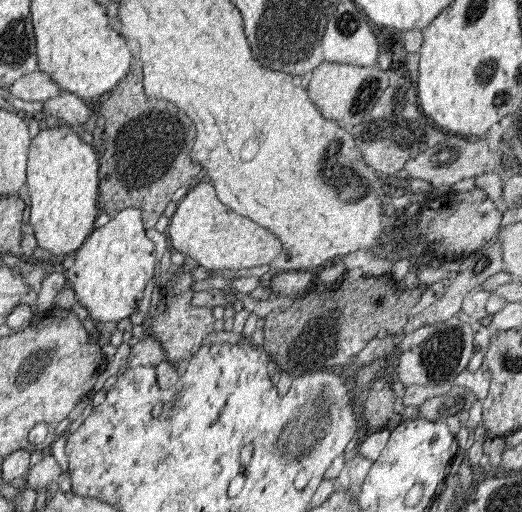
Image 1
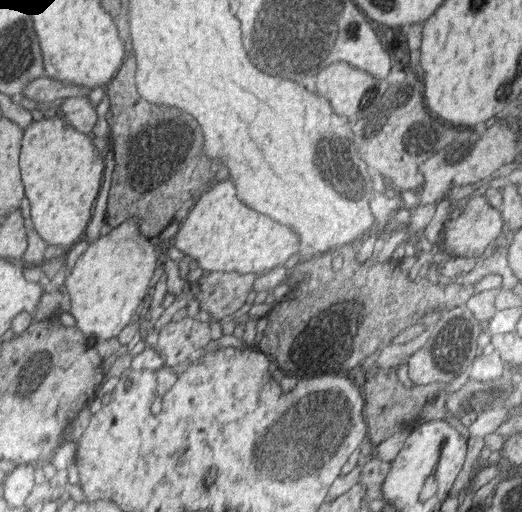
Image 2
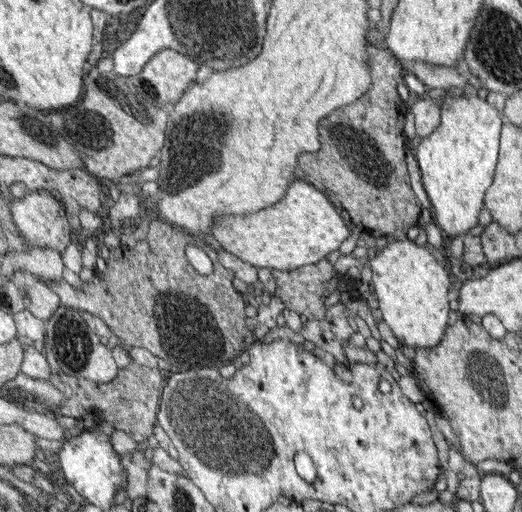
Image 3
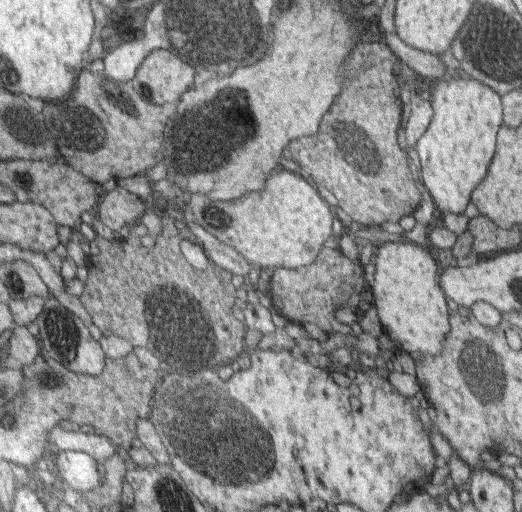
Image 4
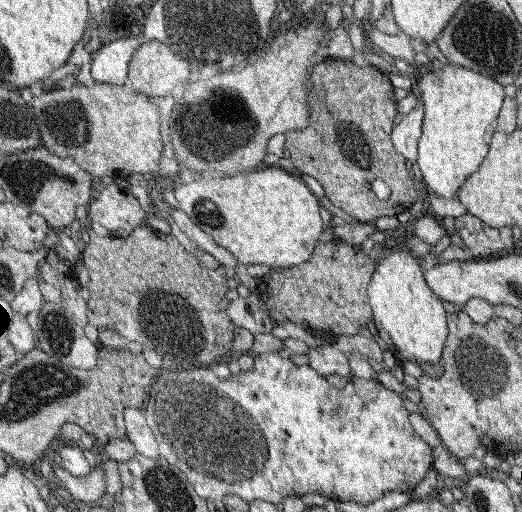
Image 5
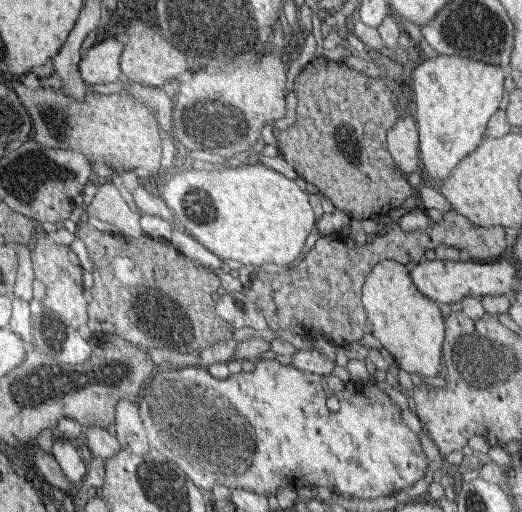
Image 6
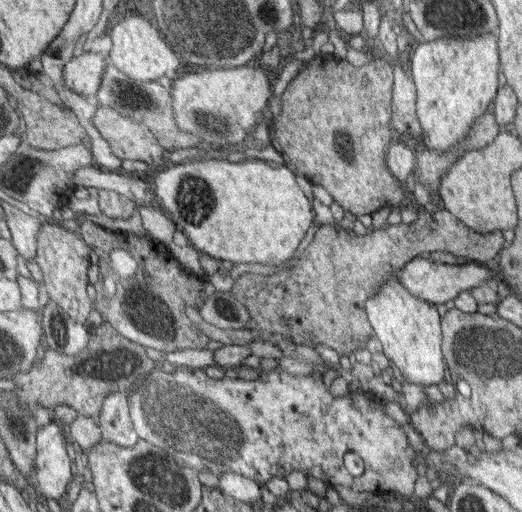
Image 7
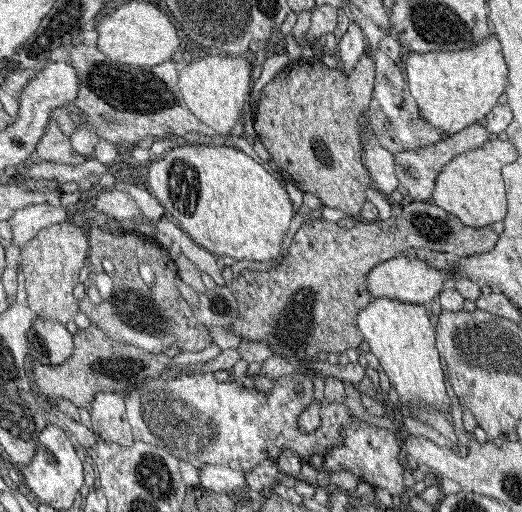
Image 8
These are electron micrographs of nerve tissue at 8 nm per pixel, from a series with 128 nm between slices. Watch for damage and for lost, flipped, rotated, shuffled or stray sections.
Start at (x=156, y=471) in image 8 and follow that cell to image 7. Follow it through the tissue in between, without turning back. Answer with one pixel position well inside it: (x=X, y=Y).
(x=149, y=494)

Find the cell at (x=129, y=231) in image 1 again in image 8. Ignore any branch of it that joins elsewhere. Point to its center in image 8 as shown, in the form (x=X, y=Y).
(x=400, y=334)

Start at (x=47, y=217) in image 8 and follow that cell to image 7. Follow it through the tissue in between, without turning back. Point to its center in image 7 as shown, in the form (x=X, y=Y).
(x=24, y=227)

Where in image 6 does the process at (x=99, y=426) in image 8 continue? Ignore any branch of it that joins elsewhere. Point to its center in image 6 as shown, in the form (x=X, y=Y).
(x=130, y=431)

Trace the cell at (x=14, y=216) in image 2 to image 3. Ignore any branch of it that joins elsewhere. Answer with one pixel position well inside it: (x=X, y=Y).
(x=498, y=244)

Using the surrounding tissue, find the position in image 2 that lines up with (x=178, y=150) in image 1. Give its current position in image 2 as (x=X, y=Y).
(x=184, y=152)

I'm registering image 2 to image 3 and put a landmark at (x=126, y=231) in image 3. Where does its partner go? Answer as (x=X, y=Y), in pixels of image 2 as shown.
(x=400, y=234)

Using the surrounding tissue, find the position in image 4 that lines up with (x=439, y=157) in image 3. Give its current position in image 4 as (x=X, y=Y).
(x=439, y=152)

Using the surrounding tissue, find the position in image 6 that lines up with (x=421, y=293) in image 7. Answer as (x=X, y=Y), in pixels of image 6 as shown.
(x=418, y=294)

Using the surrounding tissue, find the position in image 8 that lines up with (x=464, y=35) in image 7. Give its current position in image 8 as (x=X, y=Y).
(x=470, y=59)

